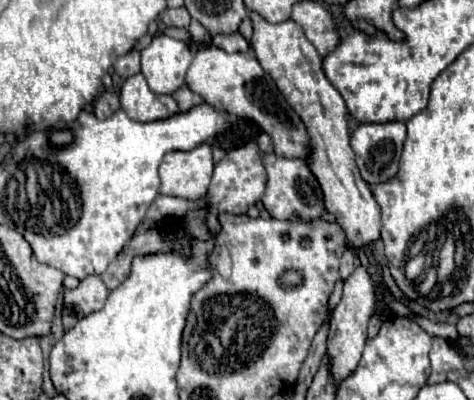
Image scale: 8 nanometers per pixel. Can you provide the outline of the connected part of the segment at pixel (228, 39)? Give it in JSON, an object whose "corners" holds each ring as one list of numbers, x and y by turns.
{"corners":[[232,34,232,36,214,36,212,38,212,44,216,48,222,48,226,52,248,52,250,44,247,40,244,40,242,34]]}

